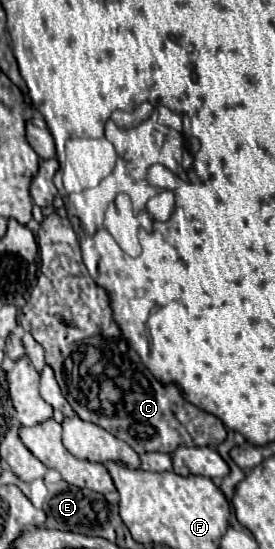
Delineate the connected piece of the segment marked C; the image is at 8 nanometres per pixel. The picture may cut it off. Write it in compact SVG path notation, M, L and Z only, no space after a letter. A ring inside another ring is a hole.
M58 214L46 216L38 230L38 248L40 248L40 276L36 280L36 288L32 290L28 302L22 308L22 314L18 316L18 324L24 330L28 330L22 336L26 356L32 360L38 372L46 364L54 370L58 378L58 386L62 388L62 394L70 402L74 412L82 420L94 422L104 430L108 430L110 434L114 434L116 438L124 440L138 454L142 452L172 454L180 444L218 446L220 442L224 442L226 438L224 424L216 416L188 404L178 392L178 388L172 388L172 394L168 394L166 386L148 372L148 368L140 362L138 354L124 342L124 336L112 318L110 302L106 298L104 288L100 288L90 278L82 262L78 238L68 218L60 218ZM182 416L186 416L190 422L186 424L186 430L182 428Z

